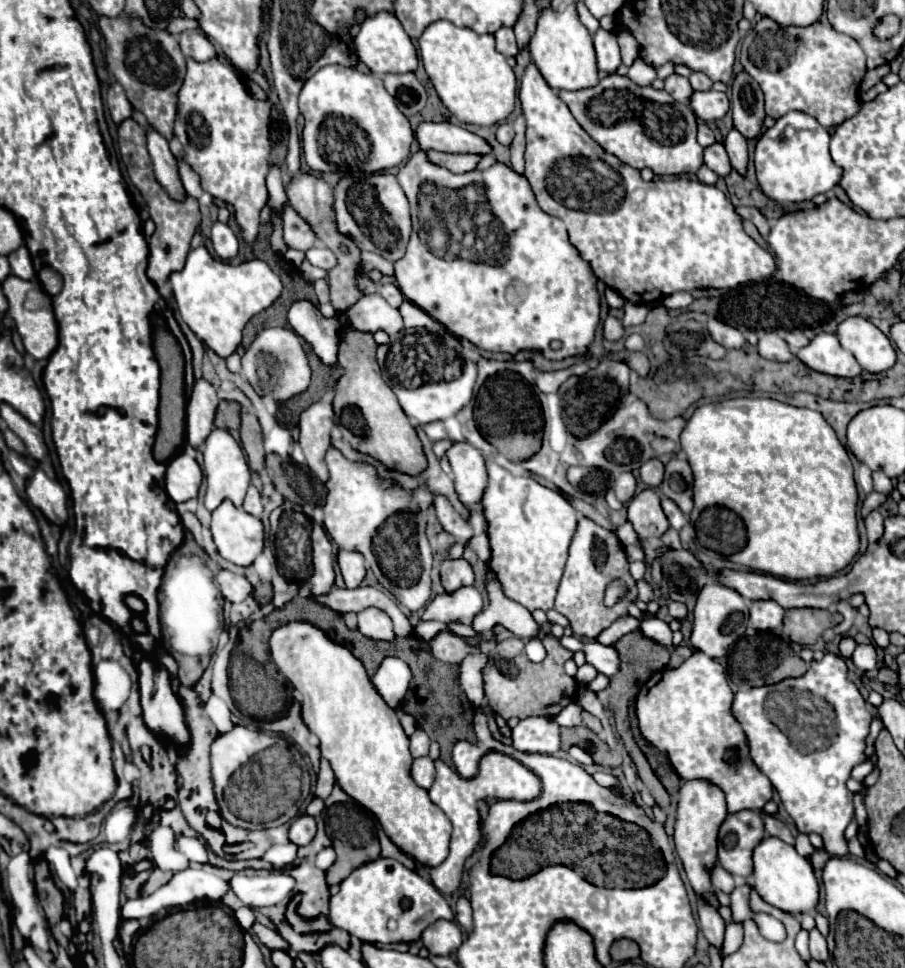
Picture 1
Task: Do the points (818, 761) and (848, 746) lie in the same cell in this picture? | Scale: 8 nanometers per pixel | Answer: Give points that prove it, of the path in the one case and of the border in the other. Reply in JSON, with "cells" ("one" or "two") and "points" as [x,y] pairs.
{"cells":"one","points":[[844,758]]}

